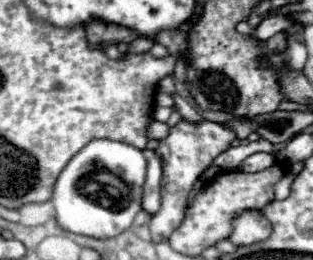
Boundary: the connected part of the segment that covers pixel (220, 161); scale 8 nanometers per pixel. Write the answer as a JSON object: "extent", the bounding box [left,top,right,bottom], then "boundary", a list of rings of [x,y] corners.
{"extent":[213,139,277,169],"boundary":[[[259,139],[259,141],[255,141],[255,143],[247,143],[247,145],[239,145],[239,147],[231,147],[231,149],[223,151],[223,153],[213,161],[213,165],[231,165],[231,169],[237,169],[239,163],[241,163],[245,157],[249,157],[249,155],[253,155],[253,153],[257,153],[257,151],[265,151],[265,153],[277,155],[275,147],[273,147],[269,141],[261,141],[261,139]]]}

